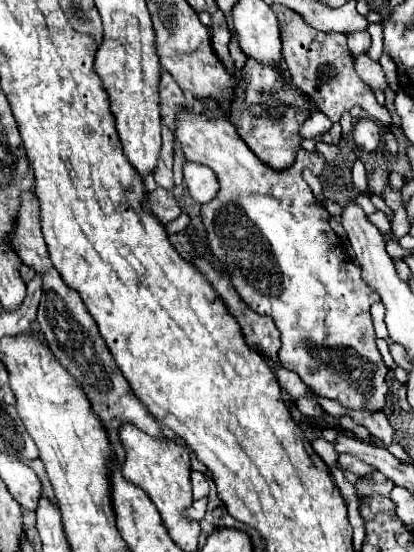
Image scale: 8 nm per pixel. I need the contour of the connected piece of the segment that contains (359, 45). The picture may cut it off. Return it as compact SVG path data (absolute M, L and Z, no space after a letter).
M363 30L363 32L351 32L351 34L347 34L347 46L349 46L349 50L351 50L353 56L367 52L369 46L371 46L369 32Z

